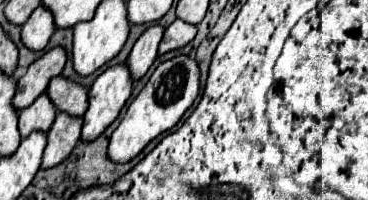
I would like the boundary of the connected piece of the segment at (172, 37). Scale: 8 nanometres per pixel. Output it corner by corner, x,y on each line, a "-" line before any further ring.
175,19
167,29
165,29
165,35
163,35
163,41
159,45
159,55
171,51
171,49
179,49
183,45
187,45
193,37
197,35
197,27
195,25
189,25
185,21
179,21

